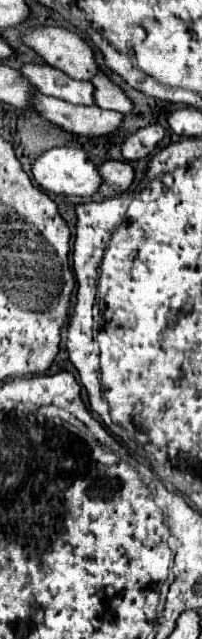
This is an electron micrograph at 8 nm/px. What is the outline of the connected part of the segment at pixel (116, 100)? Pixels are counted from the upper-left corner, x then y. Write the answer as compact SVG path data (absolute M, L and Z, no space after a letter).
M98 73L98 77L92 77L92 85L94 85L96 107L118 111L118 113L130 113L132 111L132 101L104 73Z

